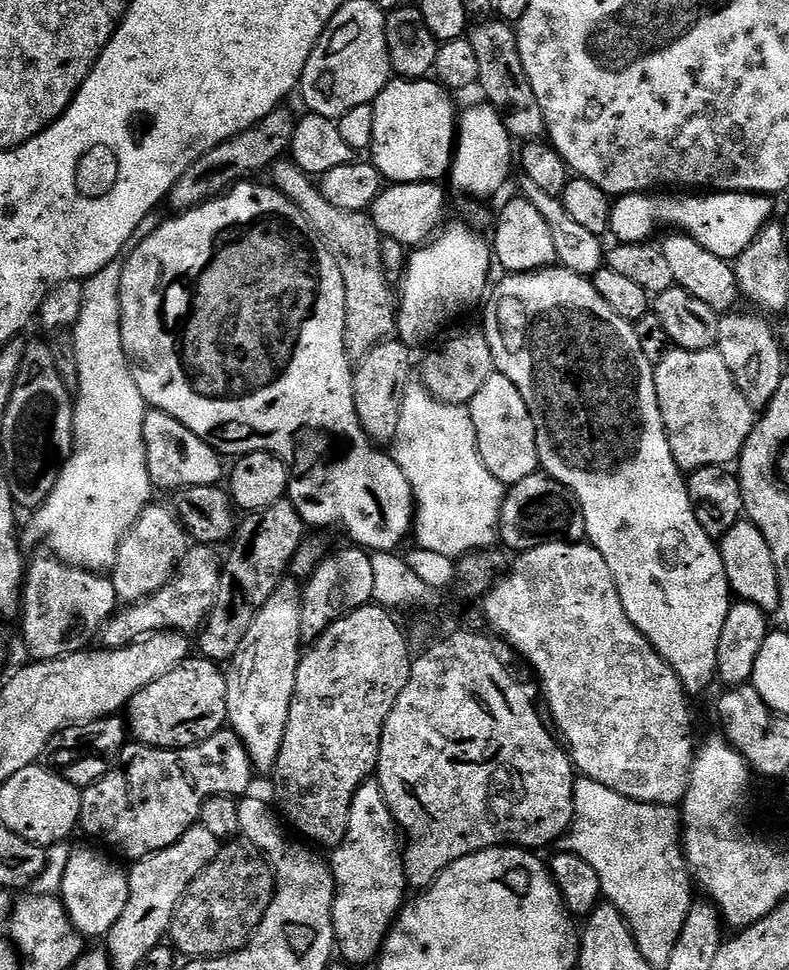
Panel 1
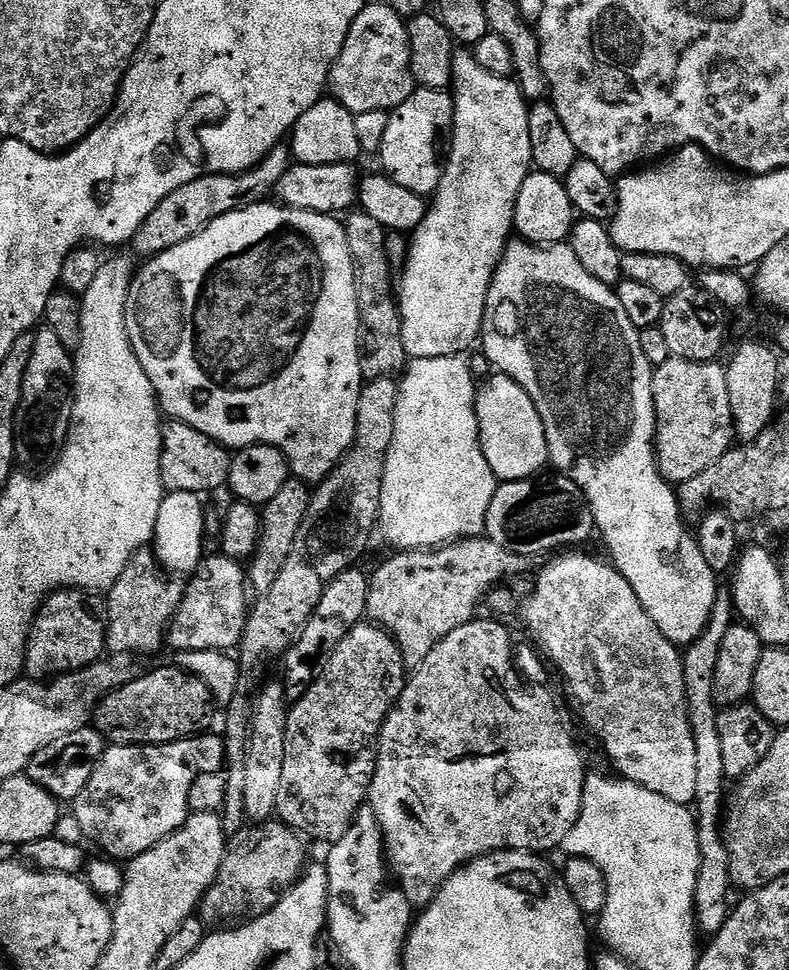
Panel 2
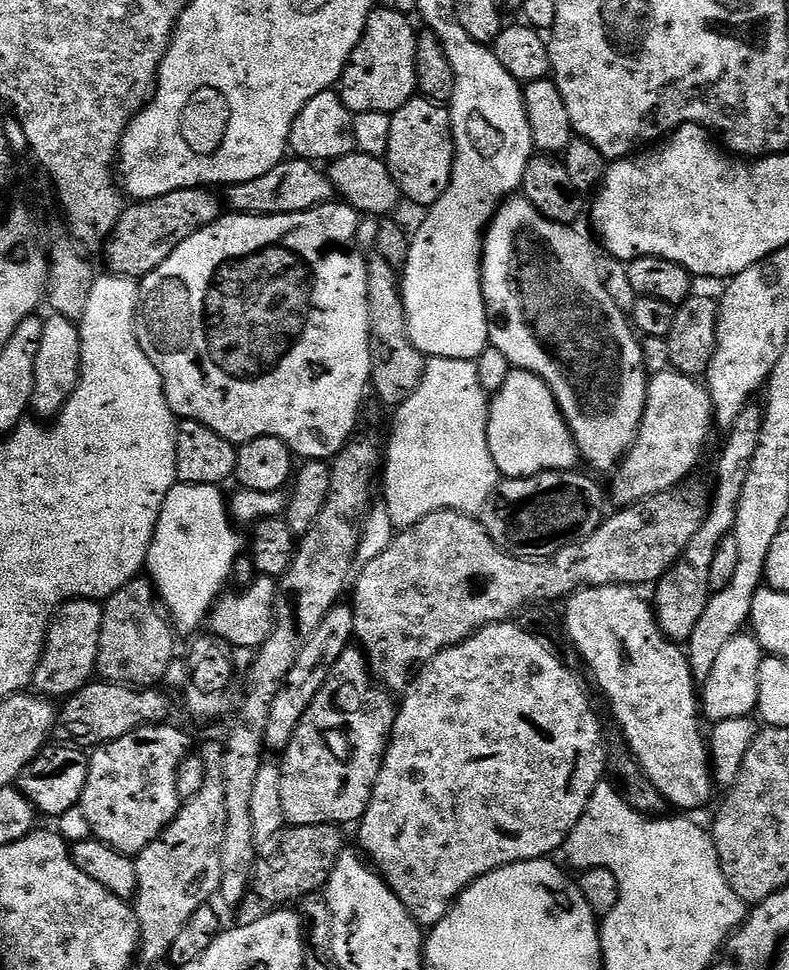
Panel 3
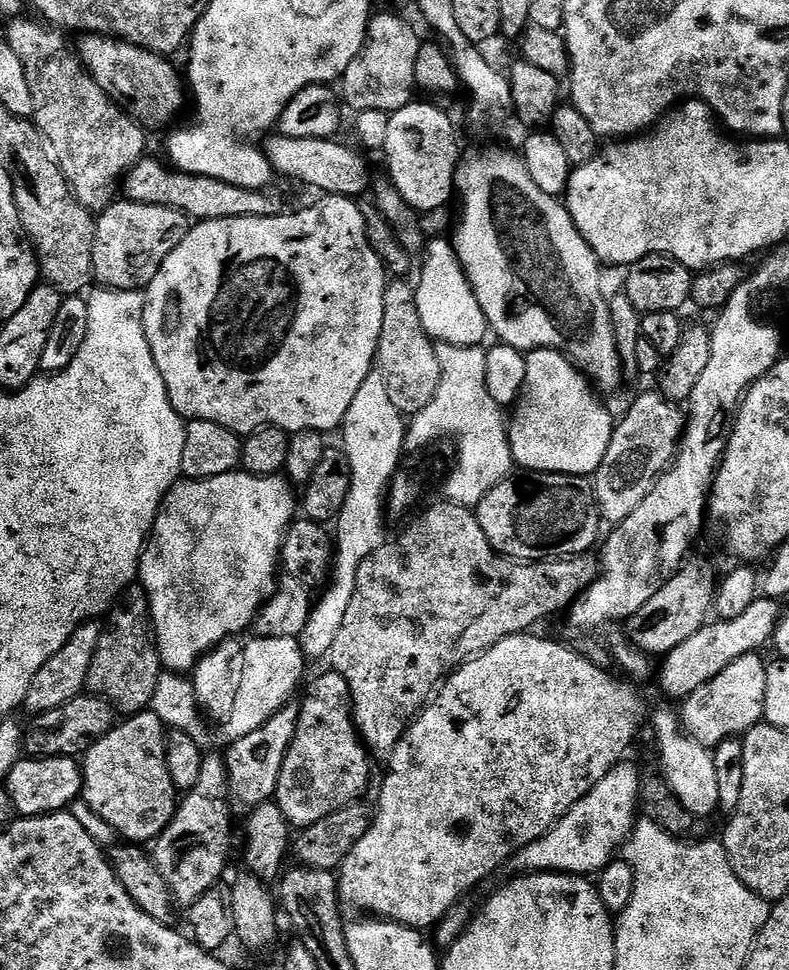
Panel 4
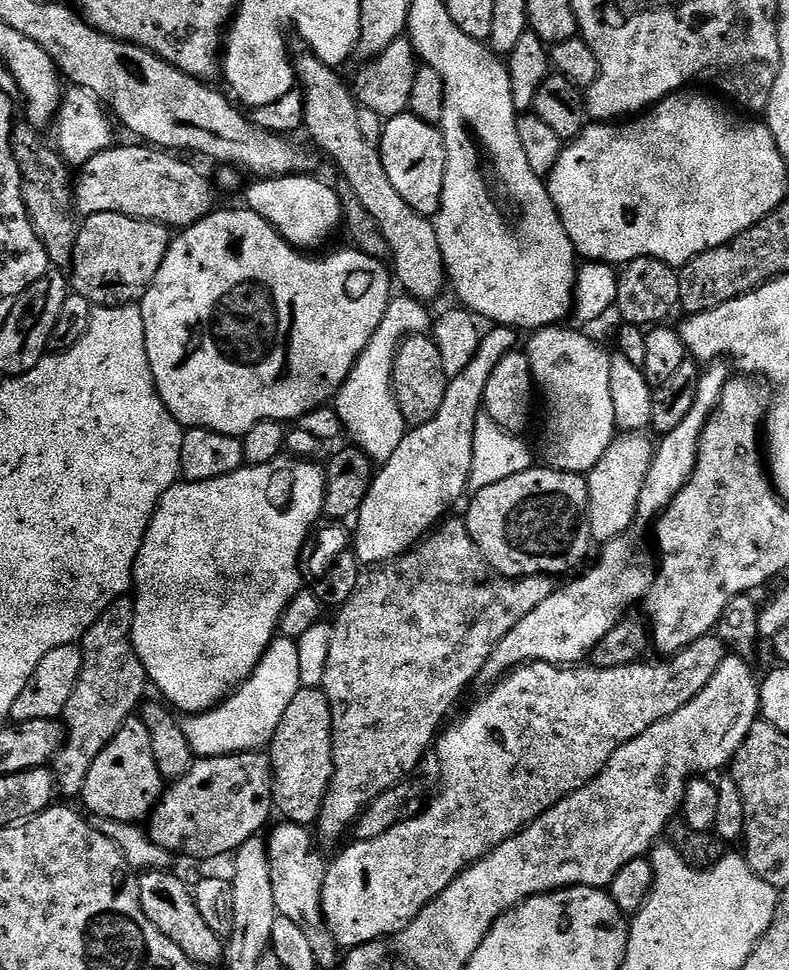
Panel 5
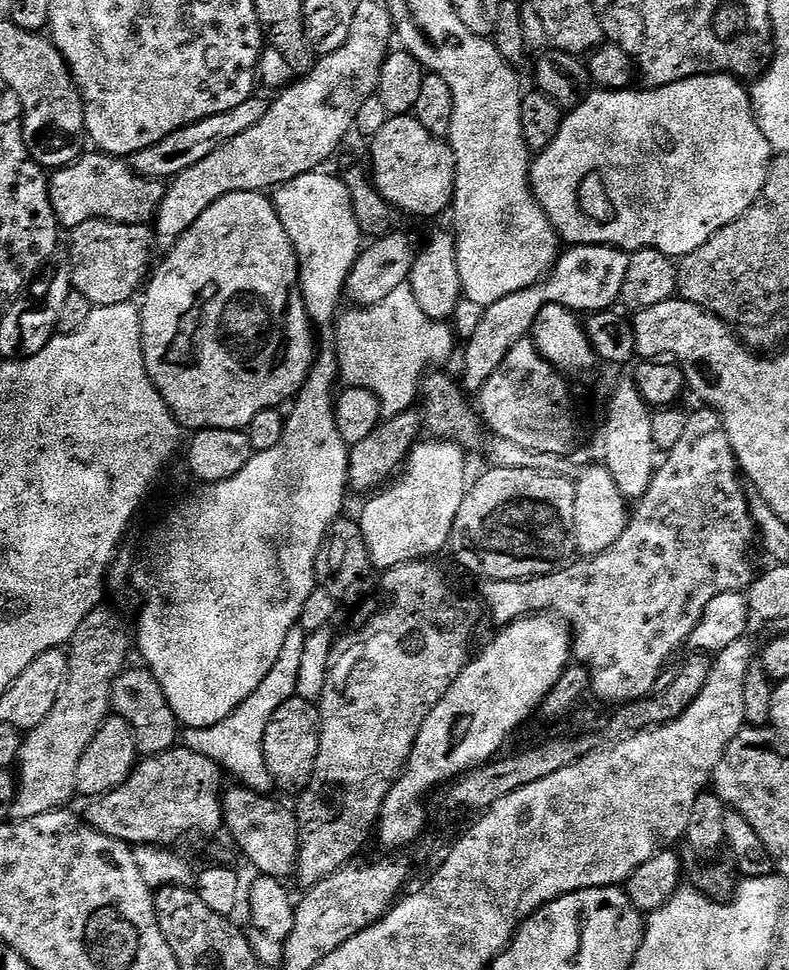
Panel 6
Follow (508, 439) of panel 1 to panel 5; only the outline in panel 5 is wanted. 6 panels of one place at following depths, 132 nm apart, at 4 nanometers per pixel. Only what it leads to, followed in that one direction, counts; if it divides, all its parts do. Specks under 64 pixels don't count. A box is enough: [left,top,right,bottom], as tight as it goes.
[526,326,618,474]

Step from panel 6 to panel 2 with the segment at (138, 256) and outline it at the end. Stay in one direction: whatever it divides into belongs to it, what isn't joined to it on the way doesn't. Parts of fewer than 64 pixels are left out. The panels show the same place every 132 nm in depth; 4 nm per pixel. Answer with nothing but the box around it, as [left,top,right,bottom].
[134,170,264,258]

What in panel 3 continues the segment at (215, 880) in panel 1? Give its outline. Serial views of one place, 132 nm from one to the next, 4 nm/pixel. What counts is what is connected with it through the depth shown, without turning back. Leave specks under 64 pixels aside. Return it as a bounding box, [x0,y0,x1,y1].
[252,824,346,906]

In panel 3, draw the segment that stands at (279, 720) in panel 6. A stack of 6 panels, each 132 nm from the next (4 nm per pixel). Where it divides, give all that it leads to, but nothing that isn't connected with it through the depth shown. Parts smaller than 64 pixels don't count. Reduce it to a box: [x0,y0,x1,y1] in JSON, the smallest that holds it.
[279,646,398,826]

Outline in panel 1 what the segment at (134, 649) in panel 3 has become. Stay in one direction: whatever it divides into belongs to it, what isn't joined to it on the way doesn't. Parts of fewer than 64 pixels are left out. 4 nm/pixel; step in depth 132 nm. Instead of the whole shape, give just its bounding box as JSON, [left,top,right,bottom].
[110,503,190,606]

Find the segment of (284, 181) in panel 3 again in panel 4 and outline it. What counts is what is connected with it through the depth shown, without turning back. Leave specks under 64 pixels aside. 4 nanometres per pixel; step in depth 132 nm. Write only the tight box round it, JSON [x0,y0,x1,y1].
[122,158,285,221]

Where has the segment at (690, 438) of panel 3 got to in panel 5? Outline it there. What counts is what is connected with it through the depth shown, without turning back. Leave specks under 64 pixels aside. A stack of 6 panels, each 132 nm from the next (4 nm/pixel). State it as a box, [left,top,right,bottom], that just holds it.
[587,432,654,541]

